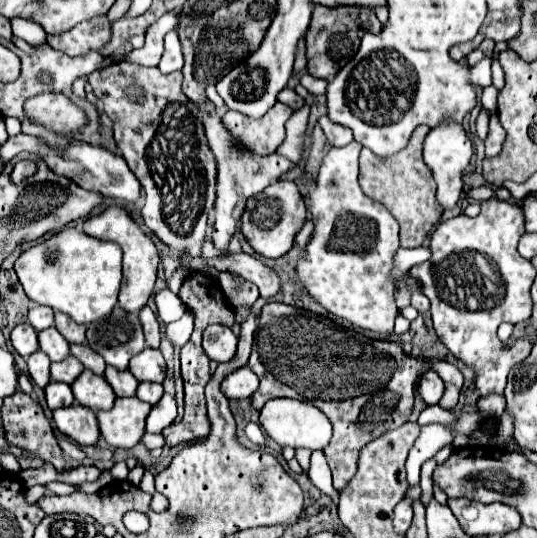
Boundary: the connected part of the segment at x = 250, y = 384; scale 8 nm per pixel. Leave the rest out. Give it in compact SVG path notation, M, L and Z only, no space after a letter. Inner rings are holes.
M247 366L231 372L223 384L221 384L221 392L227 396L227 398L233 398L233 400L243 400L243 398L251 398L253 392L257 390L259 386L259 378L255 376L253 370L249 370Z

